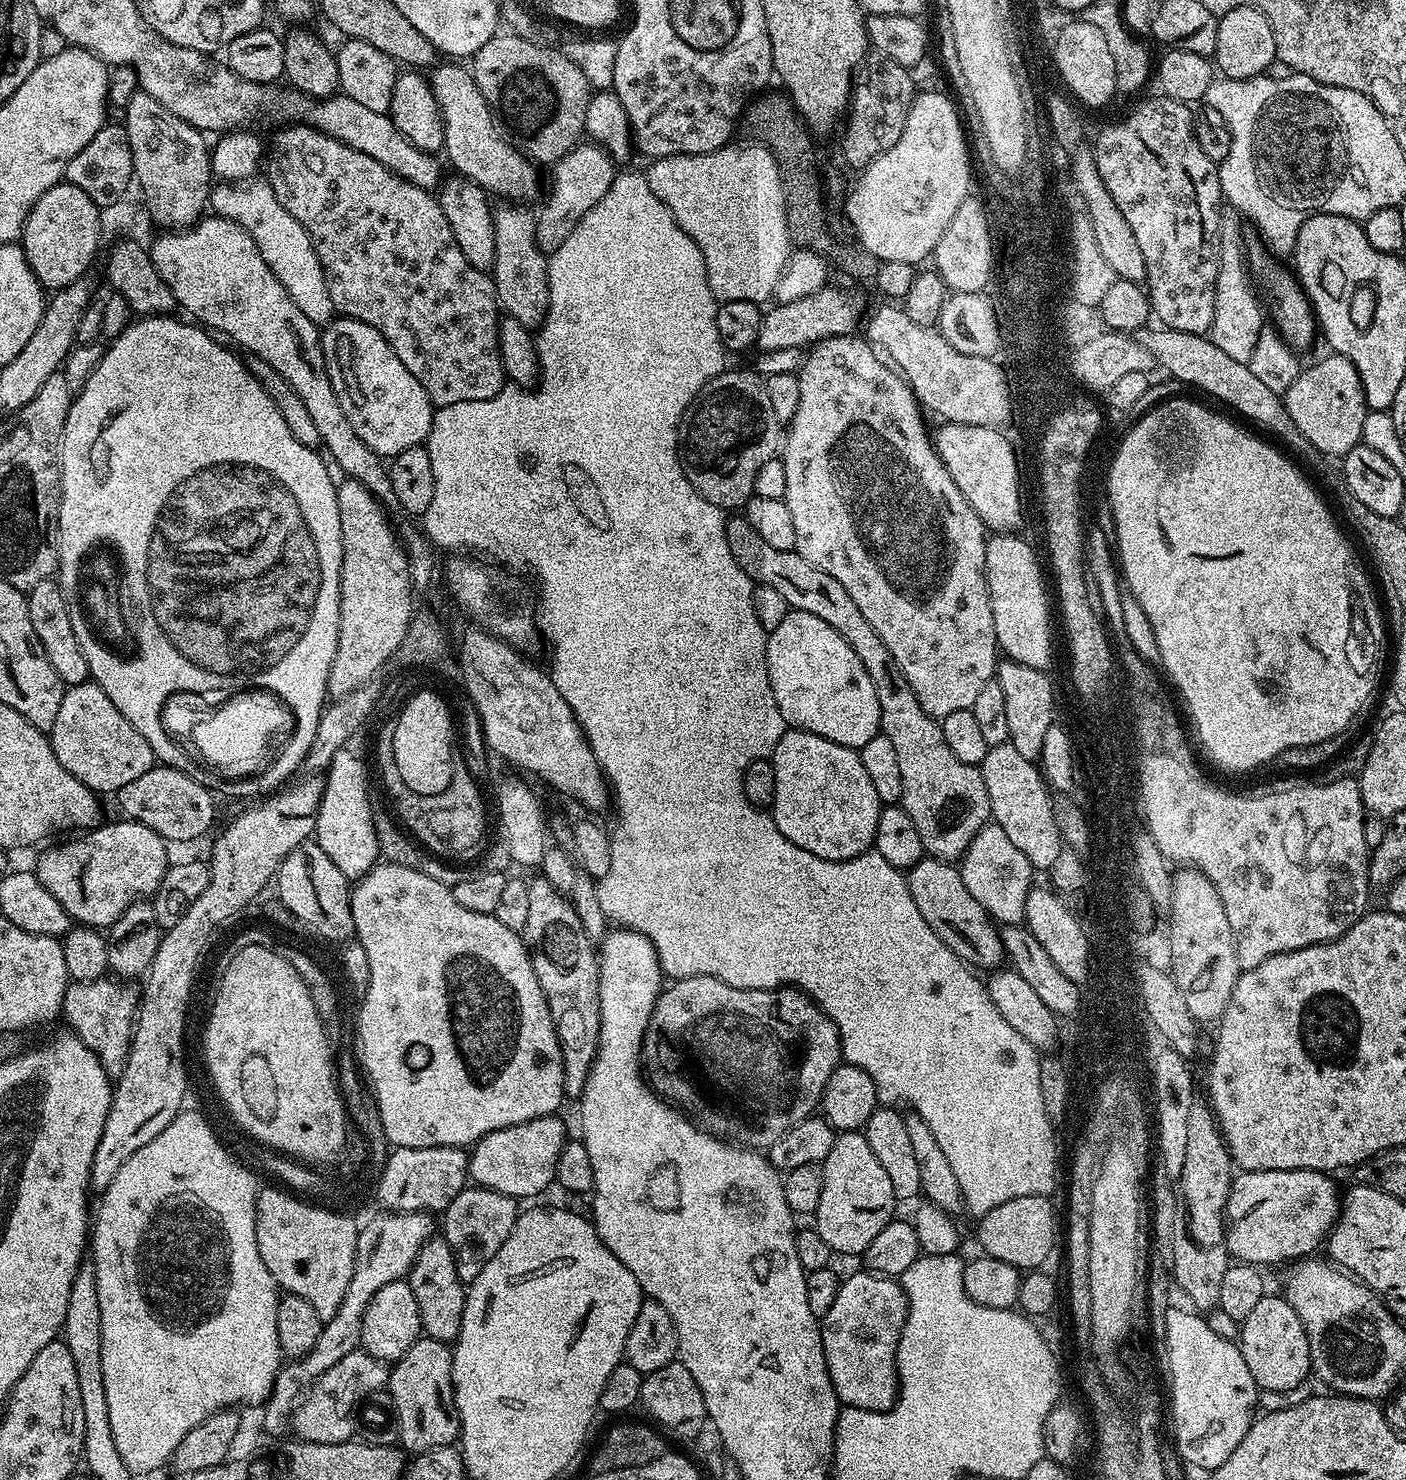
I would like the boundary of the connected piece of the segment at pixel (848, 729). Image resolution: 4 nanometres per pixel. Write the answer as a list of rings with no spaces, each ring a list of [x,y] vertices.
[[[789,610],[780,625],[768,633],[766,662],[774,702],[782,710],[785,725],[857,750],[880,732],[878,694],[874,694],[866,666],[846,638],[822,618]]]

